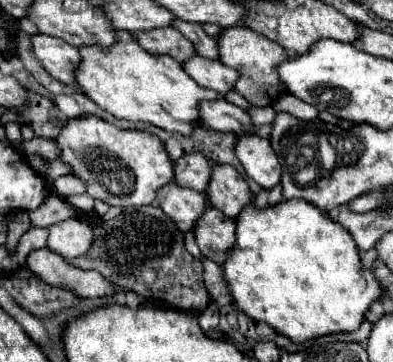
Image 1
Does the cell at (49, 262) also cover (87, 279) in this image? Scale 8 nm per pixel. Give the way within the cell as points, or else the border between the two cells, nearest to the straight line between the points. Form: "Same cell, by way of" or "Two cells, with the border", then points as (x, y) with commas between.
Same cell, by way of (68, 275)

